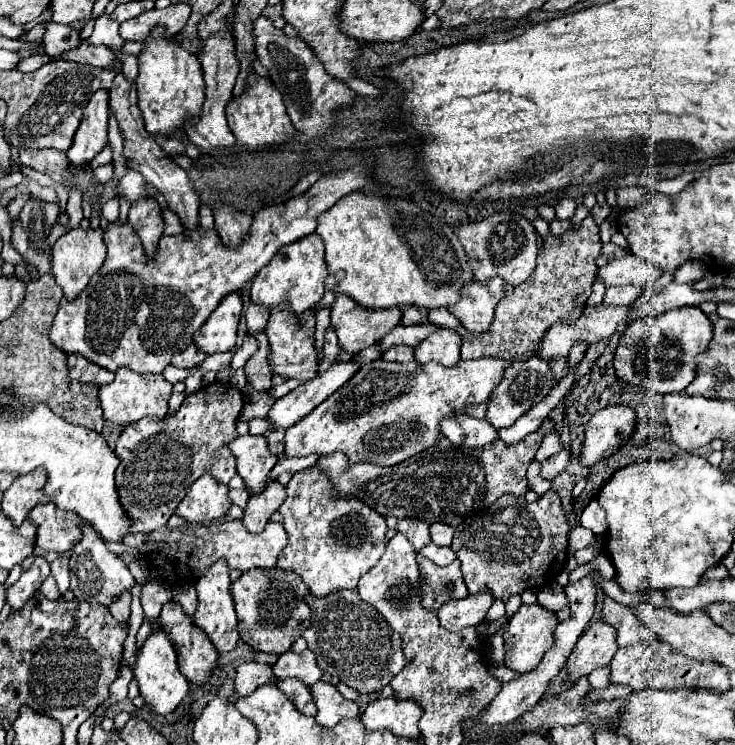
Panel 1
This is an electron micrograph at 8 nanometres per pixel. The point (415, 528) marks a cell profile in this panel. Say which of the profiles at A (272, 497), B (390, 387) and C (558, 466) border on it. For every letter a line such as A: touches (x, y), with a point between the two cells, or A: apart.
A: apart
B: apart
C: apart

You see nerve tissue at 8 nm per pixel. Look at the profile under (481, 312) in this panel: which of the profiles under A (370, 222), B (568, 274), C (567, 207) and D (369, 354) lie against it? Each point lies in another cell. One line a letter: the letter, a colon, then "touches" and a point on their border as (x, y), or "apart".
A: touches (461, 295)
B: touches (493, 317)
C: apart
D: apart

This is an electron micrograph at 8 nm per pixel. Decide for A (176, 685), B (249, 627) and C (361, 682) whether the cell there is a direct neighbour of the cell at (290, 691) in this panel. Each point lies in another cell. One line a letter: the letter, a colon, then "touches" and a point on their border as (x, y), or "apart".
A: apart
B: apart
C: apart

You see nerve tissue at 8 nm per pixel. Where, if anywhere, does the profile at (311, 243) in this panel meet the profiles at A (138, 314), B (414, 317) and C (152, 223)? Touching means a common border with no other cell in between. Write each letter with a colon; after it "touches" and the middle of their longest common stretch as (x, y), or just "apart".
A: touches (277, 251)
B: apart
C: apart

